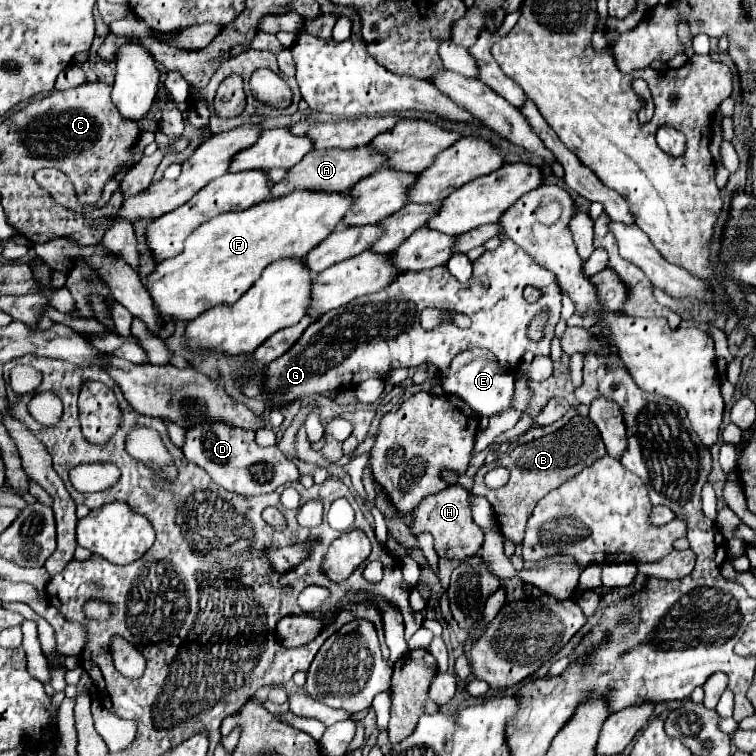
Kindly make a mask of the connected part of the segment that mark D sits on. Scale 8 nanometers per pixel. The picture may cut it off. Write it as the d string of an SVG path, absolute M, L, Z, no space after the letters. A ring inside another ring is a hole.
M198 424L198 428L190 428L190 432L186 432L186 444L182 452L188 462L206 470L218 486L242 496L270 494L278 486L298 480L296 464L288 460L278 446L262 448L256 444L254 432L230 428L226 424Z

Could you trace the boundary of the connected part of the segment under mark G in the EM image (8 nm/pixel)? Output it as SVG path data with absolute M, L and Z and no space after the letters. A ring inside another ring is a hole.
M502 236L502 244L500 248L496 248L494 252L484 252L476 262L474 262L474 272L472 278L468 282L458 282L446 266L438 266L438 268L430 268L430 270L422 270L422 272L404 272L400 276L394 278L392 284L388 284L386 288L374 292L374 294L366 294L360 296L352 302L348 302L346 306L340 306L338 310L332 310L328 314L324 314L322 318L314 320L298 338L298 342L286 350L286 354L282 354L280 358L276 358L274 362L270 362L264 370L264 390L270 396L270 402L274 408L284 408L304 396L310 394L320 394L328 400L336 400L340 394L354 390L358 384L362 384L368 378L384 378L390 370L394 368L410 368L410 366L420 366L424 362L434 364L438 370L446 368L446 364L450 364L450 360L458 354L464 352L466 348L486 348L490 350L498 362L508 368L514 370L518 368L518 364L522 362L524 352L532 352L532 354L542 354L542 356L550 356L550 340L554 336L554 326L558 324L561 317L561 294L556 283L556 276L552 272L540 272L540 264L532 264L532 258L518 248L512 240L506 240L506 236ZM524 286L536 286L544 292L544 296L540 298L540 302L536 304L528 304L522 296ZM424 308L446 308L448 312L458 312L458 314L466 314L472 324L468 328L458 328L458 326L436 326L432 330L424 330L418 322L420 322L420 312ZM542 310L548 310L548 322L544 328L544 336L540 342L534 342L526 336L528 324L530 320L540 314Z

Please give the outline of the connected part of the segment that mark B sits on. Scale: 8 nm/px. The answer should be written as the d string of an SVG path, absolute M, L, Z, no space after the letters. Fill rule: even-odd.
M576 414L564 428L556 430L554 434L546 434L528 444L520 444L510 454L500 456L496 462L488 464L488 470L492 470L496 466L504 466L510 470L510 480L506 486L498 488L498 490L486 488L484 474L488 470L480 470L476 474L476 484L474 484L472 492L488 498L488 502L492 504L492 508L496 512L500 532L506 538L510 538L514 544L520 544L524 540L524 526L526 526L534 506L538 504L538 500L542 500L550 490L554 490L560 484L564 484L566 480L570 480L570 476L576 476L578 472L582 472L582 468L588 468L594 460L602 458L602 454L606 454L606 448L602 444L598 428L594 426L594 422L588 416Z

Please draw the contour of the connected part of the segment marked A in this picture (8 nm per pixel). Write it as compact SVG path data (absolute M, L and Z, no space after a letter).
M332 148L332 150L312 150L310 154L306 154L294 168L288 170L288 174L284 176L282 182L274 184L268 198L280 198L280 196L288 196L296 190L310 190L310 192L346 192L346 188L350 188L350 184L356 184L360 178L370 176L372 172L376 172L382 166L382 160L386 160L386 156L378 156L378 152L374 152L372 148L354 148L354 150L340 150L340 148Z

